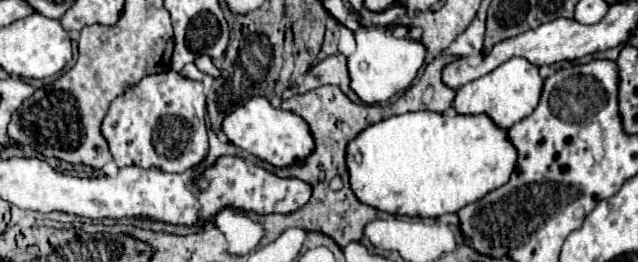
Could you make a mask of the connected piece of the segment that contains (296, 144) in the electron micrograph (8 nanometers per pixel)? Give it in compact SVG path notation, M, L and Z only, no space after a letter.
M253 97L231 115L227 115L223 121L223 133L231 143L271 163L273 167L289 167L297 161L305 161L315 149L315 141L307 121L291 111L273 107L265 97Z

